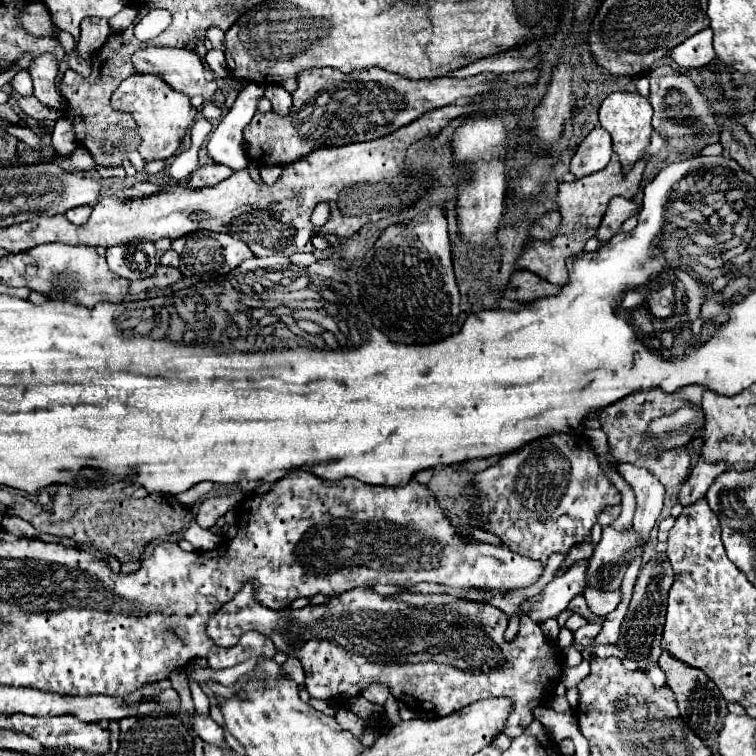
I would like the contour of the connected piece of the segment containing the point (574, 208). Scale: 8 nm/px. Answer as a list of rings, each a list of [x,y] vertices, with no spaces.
[[[653,132],[651,144],[649,144],[645,156],[641,160],[637,160],[629,172],[623,172],[623,168],[619,164],[619,158],[613,154],[611,162],[601,172],[589,174],[589,176],[585,176],[581,180],[575,180],[571,184],[561,184],[559,186],[559,196],[557,196],[559,212],[563,216],[563,222],[561,222],[561,228],[559,228],[559,236],[553,238],[553,240],[549,240],[549,242],[531,240],[529,248],[525,250],[525,254],[519,258],[517,264],[521,268],[527,268],[533,274],[539,274],[541,278],[545,278],[545,280],[549,280],[553,284],[567,284],[569,282],[567,260],[571,256],[583,252],[585,242],[595,236],[595,232],[597,232],[597,228],[601,224],[601,218],[603,218],[603,214],[605,214],[607,204],[609,204],[611,198],[615,198],[615,196],[633,198],[637,194],[637,188],[641,184],[641,176],[643,176],[643,168],[645,168],[649,156],[655,154],[655,152],[659,152],[661,148],[663,148],[663,138],[659,138],[659,134]]]

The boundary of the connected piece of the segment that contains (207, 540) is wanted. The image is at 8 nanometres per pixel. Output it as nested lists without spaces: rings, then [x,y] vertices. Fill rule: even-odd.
[[[191,524],[191,526],[185,530],[183,538],[185,538],[187,542],[191,542],[193,548],[199,550],[199,552],[217,548],[217,546],[221,544],[221,538],[219,538],[217,534],[213,534],[211,530],[203,530],[203,528],[199,528],[197,524]]]

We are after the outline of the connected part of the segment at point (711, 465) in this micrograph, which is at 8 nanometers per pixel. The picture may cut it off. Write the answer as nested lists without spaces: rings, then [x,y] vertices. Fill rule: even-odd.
[[[699,458],[697,464],[693,466],[687,482],[683,484],[683,490],[679,492],[679,502],[683,506],[695,502],[695,498],[703,498],[711,486],[711,482],[715,482],[715,478],[725,470],[725,462],[707,462],[705,458]]]

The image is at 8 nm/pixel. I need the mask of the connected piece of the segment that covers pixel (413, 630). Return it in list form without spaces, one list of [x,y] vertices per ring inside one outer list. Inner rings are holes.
[[[247,582],[239,594],[223,608],[215,618],[209,620],[207,634],[219,646],[233,646],[235,640],[247,630],[257,630],[273,640],[277,650],[287,656],[295,656],[305,670],[305,686],[309,696],[315,698],[343,698],[349,700],[357,696],[365,686],[373,682],[387,684],[391,694],[411,710],[427,710],[437,716],[449,716],[477,700],[505,696],[511,700],[513,708],[505,722],[503,734],[517,738],[533,720],[533,710],[545,706],[549,696],[555,694],[555,688],[561,680],[561,656],[559,648],[547,640],[541,626],[531,622],[525,614],[521,616],[521,628],[515,640],[507,642],[503,638],[507,630],[507,616],[491,606],[479,602],[451,602],[441,594],[433,594],[431,602],[421,606],[409,606],[397,602],[397,598],[385,598],[375,594],[371,588],[353,588],[345,594],[331,598],[319,606],[305,606],[301,610],[271,610],[255,598],[255,586]]]

